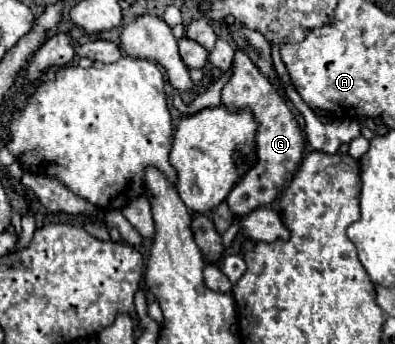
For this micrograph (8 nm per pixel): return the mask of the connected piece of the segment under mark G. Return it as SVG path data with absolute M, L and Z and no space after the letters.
M236 52L232 66L234 66L232 76L222 88L222 104L228 110L240 110L244 106L252 108L254 116L256 116L256 120L260 124L258 134L256 134L258 162L234 186L234 190L226 198L226 202L228 202L230 210L234 212L234 216L246 216L252 210L274 202L280 196L280 192L288 186L288 182L292 180L292 174L300 166L300 160L302 160L302 154L304 154L304 140L302 140L298 122L294 120L294 114L292 114L288 102L258 72L258 68L250 62L250 58L244 52Z

